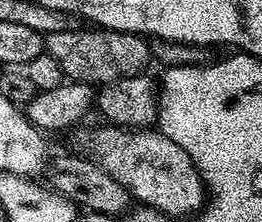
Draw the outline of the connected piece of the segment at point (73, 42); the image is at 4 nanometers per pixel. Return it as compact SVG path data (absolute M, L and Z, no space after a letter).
M81 28L74 32L54 32L44 39L47 54L57 60L65 79L85 82L95 88L108 86L130 76L138 76L149 68L150 46L138 34L103 28Z

